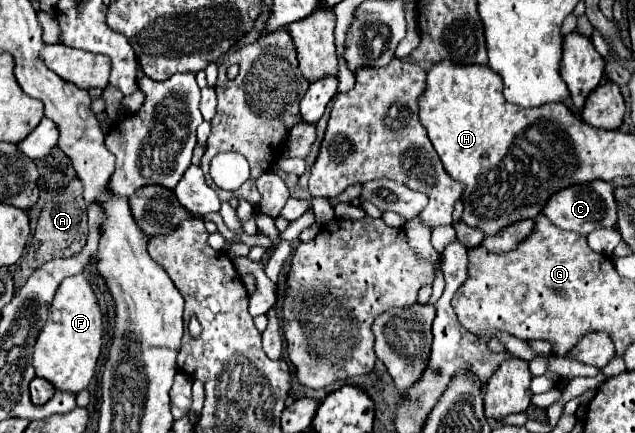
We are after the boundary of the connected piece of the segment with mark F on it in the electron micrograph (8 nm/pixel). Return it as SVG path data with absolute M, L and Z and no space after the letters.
M84 274L66 278L52 300L48 320L34 346L36 376L46 378L56 390L80 392L86 388L96 372L98 356L104 344L104 316L98 306L94 286Z

